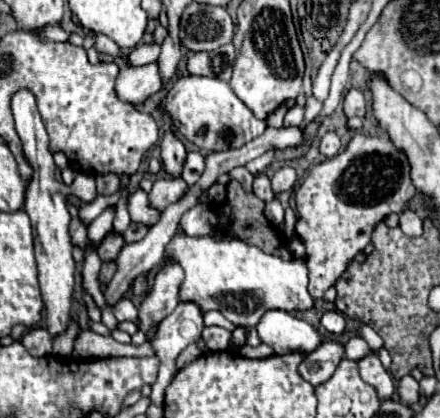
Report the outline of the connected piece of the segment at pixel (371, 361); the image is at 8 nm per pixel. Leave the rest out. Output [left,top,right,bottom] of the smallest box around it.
[359,351,393,399]

